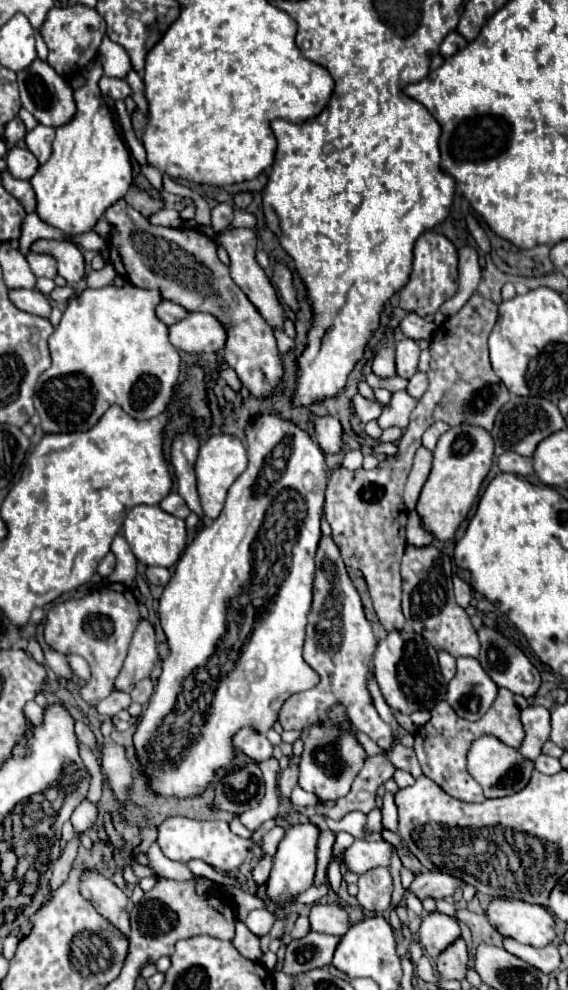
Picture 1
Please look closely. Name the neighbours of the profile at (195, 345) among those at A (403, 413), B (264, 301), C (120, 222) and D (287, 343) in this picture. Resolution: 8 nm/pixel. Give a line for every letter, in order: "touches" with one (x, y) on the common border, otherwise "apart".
A: apart
B: apart
C: touches (218, 320)
D: apart

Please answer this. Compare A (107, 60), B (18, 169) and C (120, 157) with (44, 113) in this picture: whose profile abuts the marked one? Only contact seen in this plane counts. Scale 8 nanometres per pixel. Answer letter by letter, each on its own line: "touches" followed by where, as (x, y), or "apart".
A: apart
B: apart
C: touches (74, 111)

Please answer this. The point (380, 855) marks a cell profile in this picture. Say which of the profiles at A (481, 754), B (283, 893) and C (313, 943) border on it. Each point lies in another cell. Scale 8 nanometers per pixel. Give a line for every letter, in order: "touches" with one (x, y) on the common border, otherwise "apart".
A: apart
B: apart
C: apart

